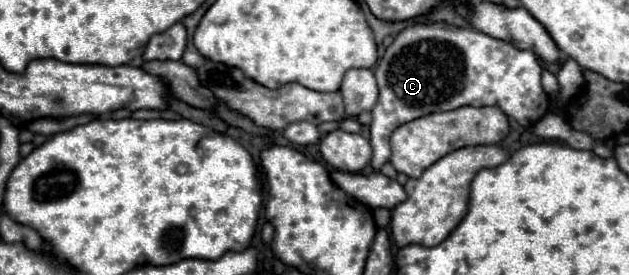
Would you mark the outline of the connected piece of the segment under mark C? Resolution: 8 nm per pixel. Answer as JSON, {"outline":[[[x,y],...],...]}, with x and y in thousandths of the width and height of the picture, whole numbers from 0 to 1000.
{"outline":[[[658,84],[633,120],[623,164],[614,178],[610,207],[598,229],[595,273],[604,316],[604,360],[591,396],[591,447],[588,447],[588,520],[595,542],[591,607],[604,622],[610,593],[620,578],[620,491],[639,447],[665,433],[671,418],[690,404],[715,404],[738,382],[769,389],[789,382],[808,425],[820,433],[827,455],[849,455],[874,404],[874,353],[865,338],[859,309],[862,244],[855,207],[846,185],[833,185],[804,156],[798,142],[782,142],[773,120],[741,98],[722,98],[712,84]]]}

